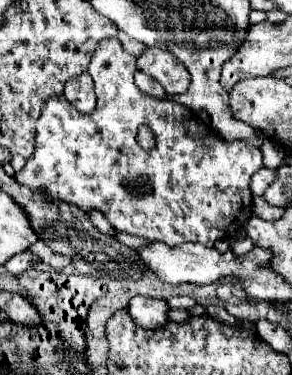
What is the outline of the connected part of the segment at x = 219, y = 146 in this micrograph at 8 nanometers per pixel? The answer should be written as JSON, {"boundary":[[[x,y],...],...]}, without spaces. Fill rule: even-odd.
{"boundary":[[[116,37],[98,43],[88,65],[88,73],[96,85],[96,109],[84,115],[66,103],[64,97],[50,99],[38,119],[34,155],[26,161],[24,169],[16,173],[16,179],[30,189],[44,189],[50,197],[72,203],[84,211],[102,211],[116,231],[148,241],[162,241],[170,247],[188,241],[212,247],[218,239],[228,239],[250,219],[252,193],[248,183],[252,173],[262,167],[262,153],[246,143],[220,139],[212,129],[202,125],[196,113],[190,113],[174,101],[140,93],[134,85],[134,71],[136,57],[126,53]],[[142,123],[156,135],[156,147],[150,151],[140,149],[136,143],[136,131]]]}

